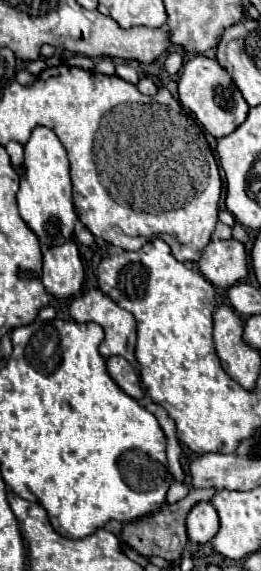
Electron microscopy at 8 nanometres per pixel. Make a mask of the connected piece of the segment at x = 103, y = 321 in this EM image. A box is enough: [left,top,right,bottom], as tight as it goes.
[69,289,137,365]

